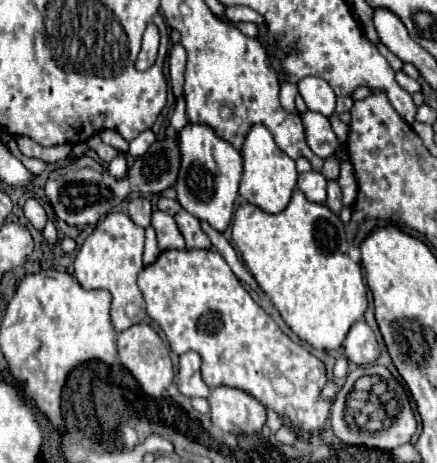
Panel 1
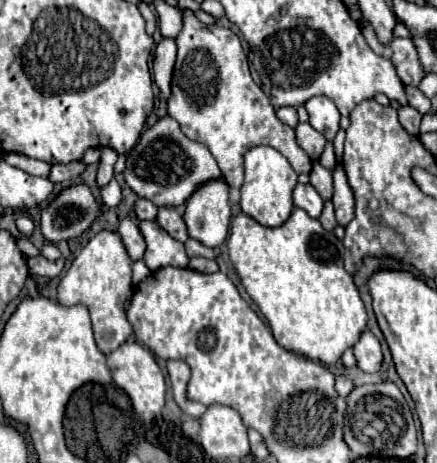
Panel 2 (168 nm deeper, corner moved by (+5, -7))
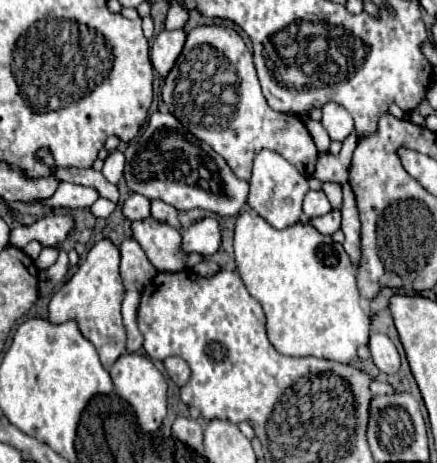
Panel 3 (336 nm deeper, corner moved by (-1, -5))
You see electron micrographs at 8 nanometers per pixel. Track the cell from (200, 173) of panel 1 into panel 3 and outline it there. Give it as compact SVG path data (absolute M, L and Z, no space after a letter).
M204 219L192 225L188 231L182 231L182 253L198 253L204 259L214 255L220 247L222 235L214 219Z

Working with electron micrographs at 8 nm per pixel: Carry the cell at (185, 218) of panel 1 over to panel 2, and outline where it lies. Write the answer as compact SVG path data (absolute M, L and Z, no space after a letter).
M160 207L160 211L158 211L158 223L160 223L160 227L162 227L166 233L170 233L176 241L186 243L186 239L188 239L188 229L186 229L186 223L184 223L182 215L180 215L176 209Z

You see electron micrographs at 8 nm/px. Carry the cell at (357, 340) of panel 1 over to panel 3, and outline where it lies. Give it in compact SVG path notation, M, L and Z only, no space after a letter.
M372 333L370 335L370 353L376 363L376 367L382 373L396 373L400 369L400 355L396 351L396 345L382 333Z

